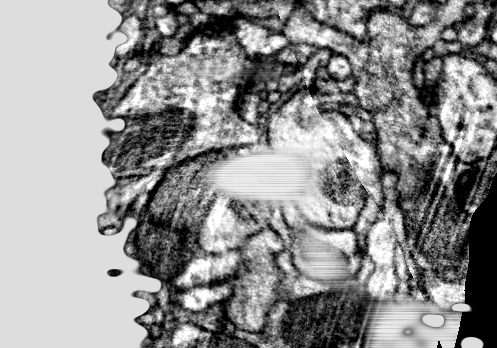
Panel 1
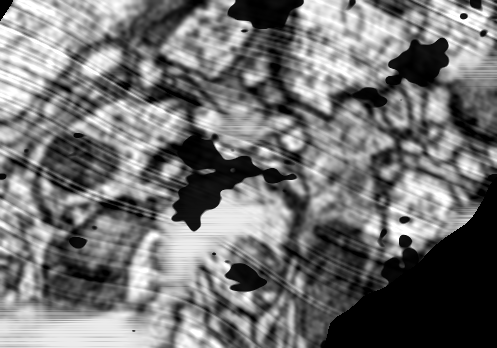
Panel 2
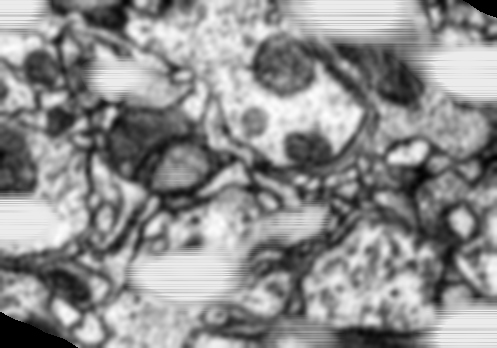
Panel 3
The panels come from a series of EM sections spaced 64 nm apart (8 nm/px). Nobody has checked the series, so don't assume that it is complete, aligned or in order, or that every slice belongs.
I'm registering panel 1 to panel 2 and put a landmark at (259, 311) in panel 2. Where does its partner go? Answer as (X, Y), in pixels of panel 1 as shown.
(352, 228)

